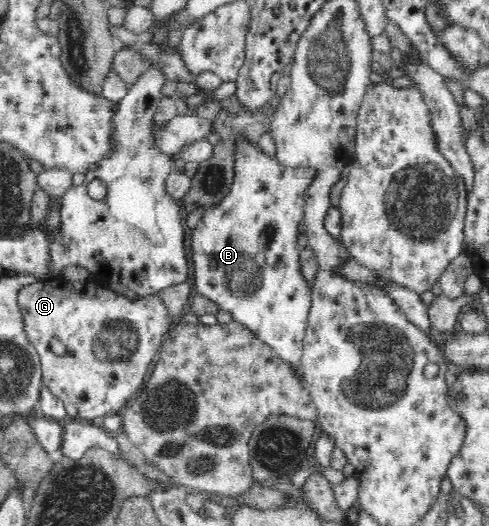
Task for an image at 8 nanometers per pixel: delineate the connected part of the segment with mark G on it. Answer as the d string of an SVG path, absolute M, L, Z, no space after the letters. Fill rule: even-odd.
M61 274L43 281L37 280L21 289L18 305L23 313L29 342L40 356L44 386L63 401L71 419L86 422L115 415L136 397L143 387L143 378L147 378L147 366L155 362L155 354L159 354L166 334L175 323L170 316L171 310L158 294L139 296L133 300L108 289L97 279L84 283L71 282ZM52 337L60 339L67 348L67 354L56 355L51 351L49 345Z

